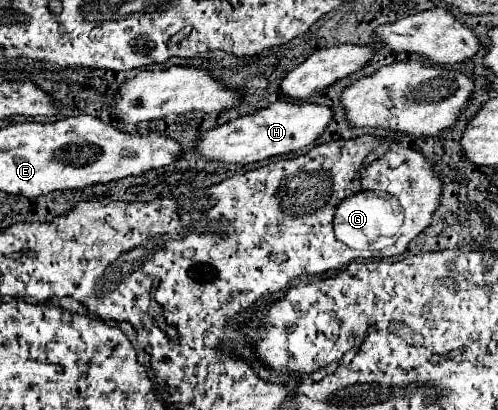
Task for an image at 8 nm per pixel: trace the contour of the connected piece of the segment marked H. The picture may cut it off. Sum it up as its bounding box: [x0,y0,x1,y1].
[198,103,334,165]

